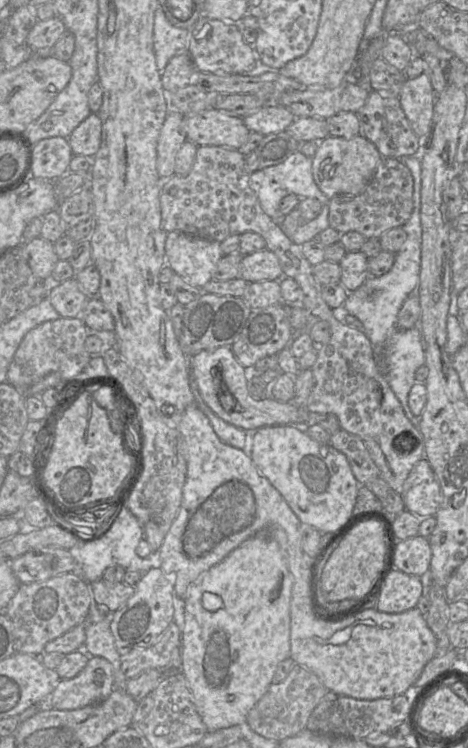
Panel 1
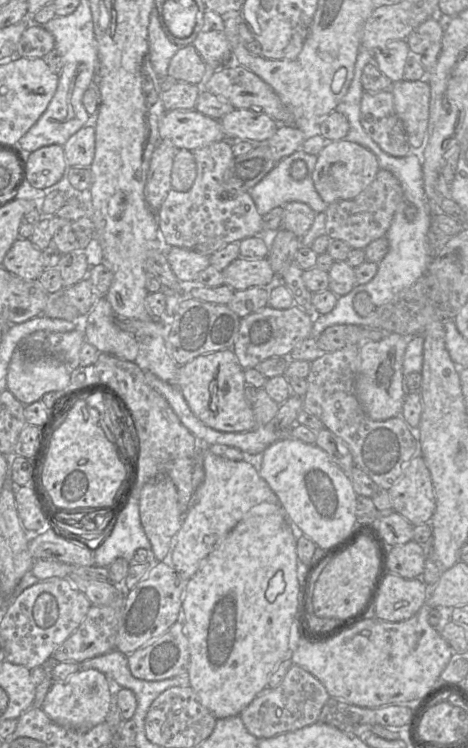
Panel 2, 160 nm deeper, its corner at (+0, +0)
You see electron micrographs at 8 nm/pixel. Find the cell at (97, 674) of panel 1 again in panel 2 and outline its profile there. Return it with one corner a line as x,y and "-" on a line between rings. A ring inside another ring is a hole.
80,669
63,681
55,681
41,708
56,724
76,731
87,731
106,720
111,698
112,685
105,674
96,669

